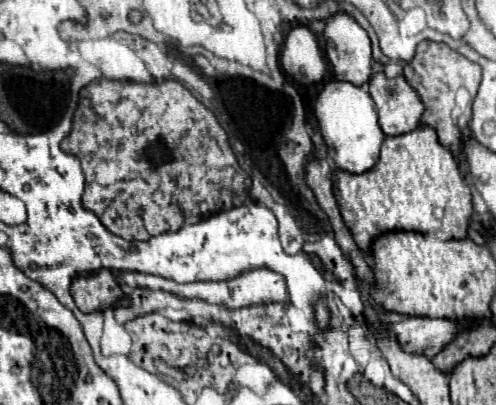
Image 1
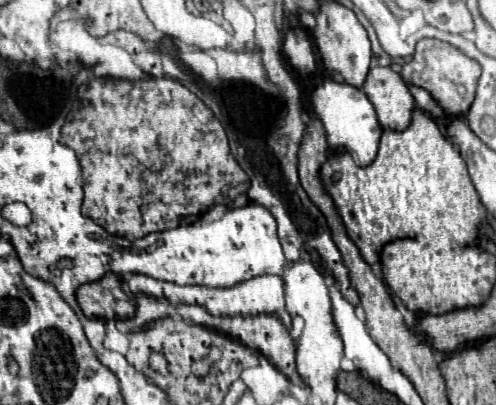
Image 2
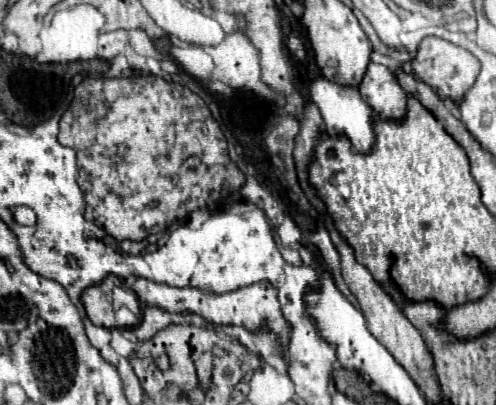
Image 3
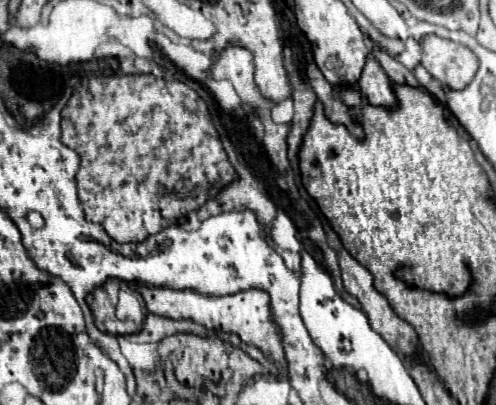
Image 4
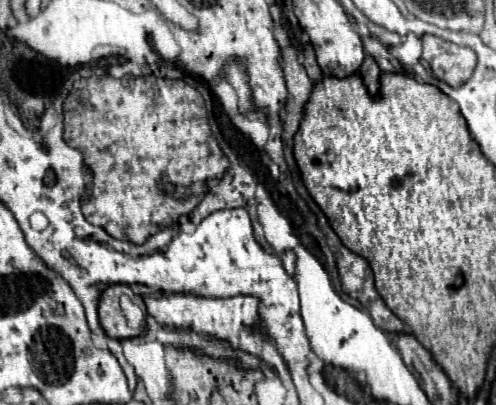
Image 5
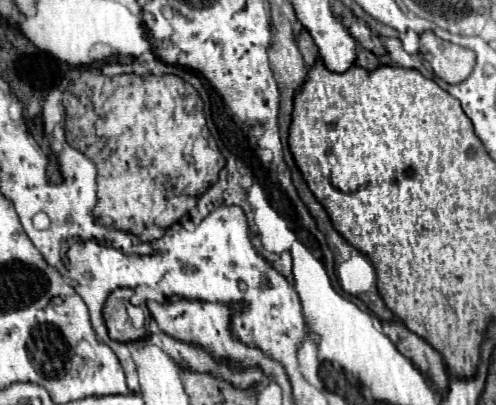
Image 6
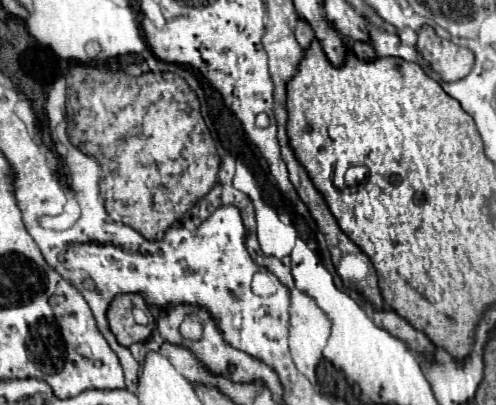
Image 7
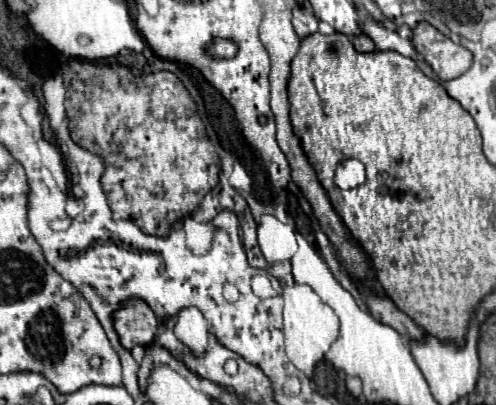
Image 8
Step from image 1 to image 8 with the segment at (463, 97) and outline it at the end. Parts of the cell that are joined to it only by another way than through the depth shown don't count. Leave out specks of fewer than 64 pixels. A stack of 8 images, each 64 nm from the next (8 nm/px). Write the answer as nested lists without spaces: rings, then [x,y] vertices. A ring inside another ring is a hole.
[[[420,22],[412,34],[414,48],[424,56],[440,80],[454,80],[472,66],[472,52],[446,38],[428,22]]]

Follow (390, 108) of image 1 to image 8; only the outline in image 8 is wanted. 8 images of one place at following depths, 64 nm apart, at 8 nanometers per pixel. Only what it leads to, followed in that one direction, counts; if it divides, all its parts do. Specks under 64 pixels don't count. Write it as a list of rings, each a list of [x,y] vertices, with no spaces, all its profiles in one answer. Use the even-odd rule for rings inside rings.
[[[366,34],[354,36],[354,38],[352,38],[352,44],[354,44],[356,52],[374,52],[374,50],[376,50],[376,48],[374,48],[374,44],[372,44],[372,40],[368,40],[368,36],[366,36]]]

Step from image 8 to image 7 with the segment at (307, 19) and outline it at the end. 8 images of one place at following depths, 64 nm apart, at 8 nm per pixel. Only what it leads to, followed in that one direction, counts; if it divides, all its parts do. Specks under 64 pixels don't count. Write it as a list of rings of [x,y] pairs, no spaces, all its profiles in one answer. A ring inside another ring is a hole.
[[[298,20],[298,26],[296,26],[296,40],[298,40],[298,44],[300,44],[304,50],[310,48],[310,44],[312,44],[312,40],[314,40],[314,32],[312,32],[312,28],[310,28],[308,22]]]

